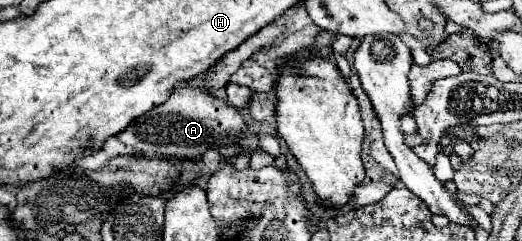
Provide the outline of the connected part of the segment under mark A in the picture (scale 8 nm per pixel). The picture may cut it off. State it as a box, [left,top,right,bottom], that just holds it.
[117,86,261,162]

